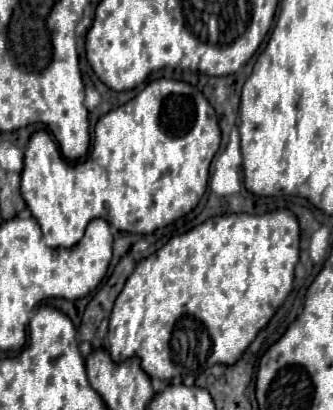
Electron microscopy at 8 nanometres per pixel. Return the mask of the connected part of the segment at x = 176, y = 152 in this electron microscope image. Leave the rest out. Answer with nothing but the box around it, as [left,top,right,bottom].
[21,78,221,248]

